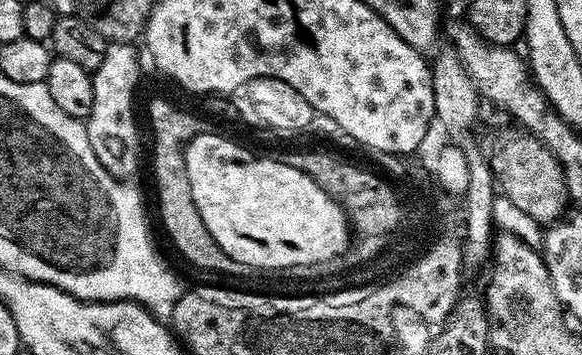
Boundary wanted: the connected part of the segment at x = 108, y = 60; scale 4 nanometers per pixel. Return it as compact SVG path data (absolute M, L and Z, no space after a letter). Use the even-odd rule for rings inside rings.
M109 43L104 49L102 66L98 66L92 73L94 86L94 110L88 115L88 137L90 146L94 146L94 154L98 162L102 162L111 176L125 182L133 179L132 175L140 168L140 132L136 129L136 112L132 109L132 99L136 96L136 83L140 80L140 56L136 53L137 45Z

